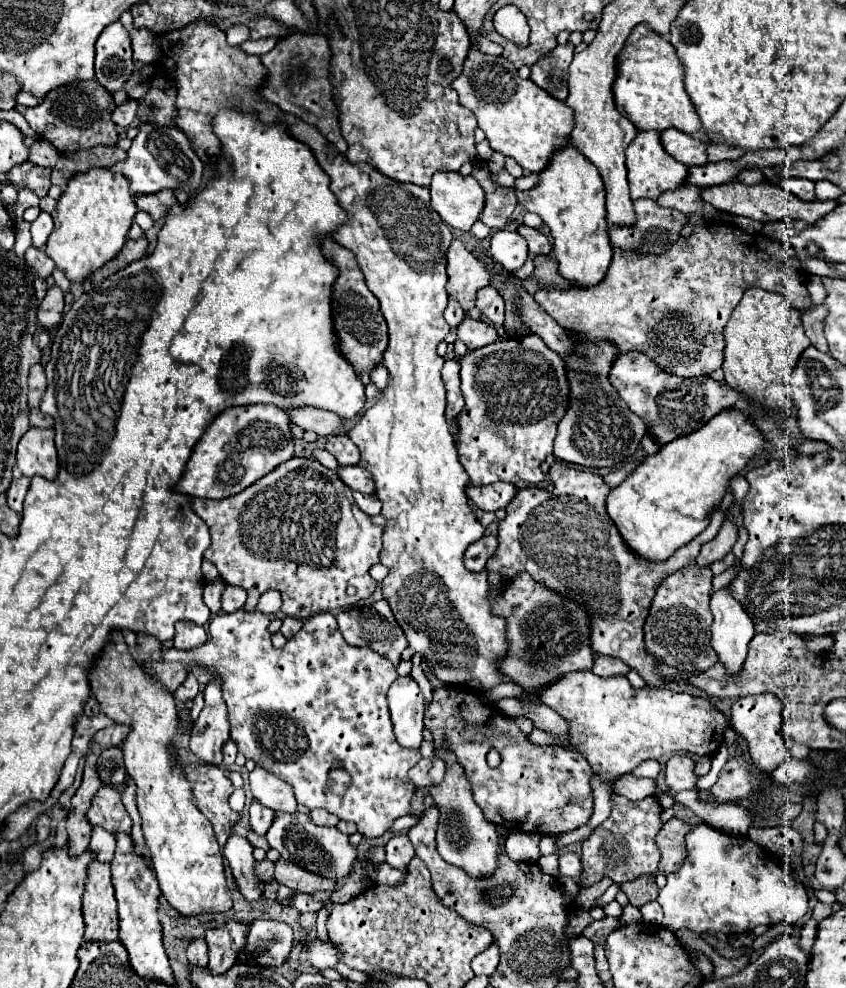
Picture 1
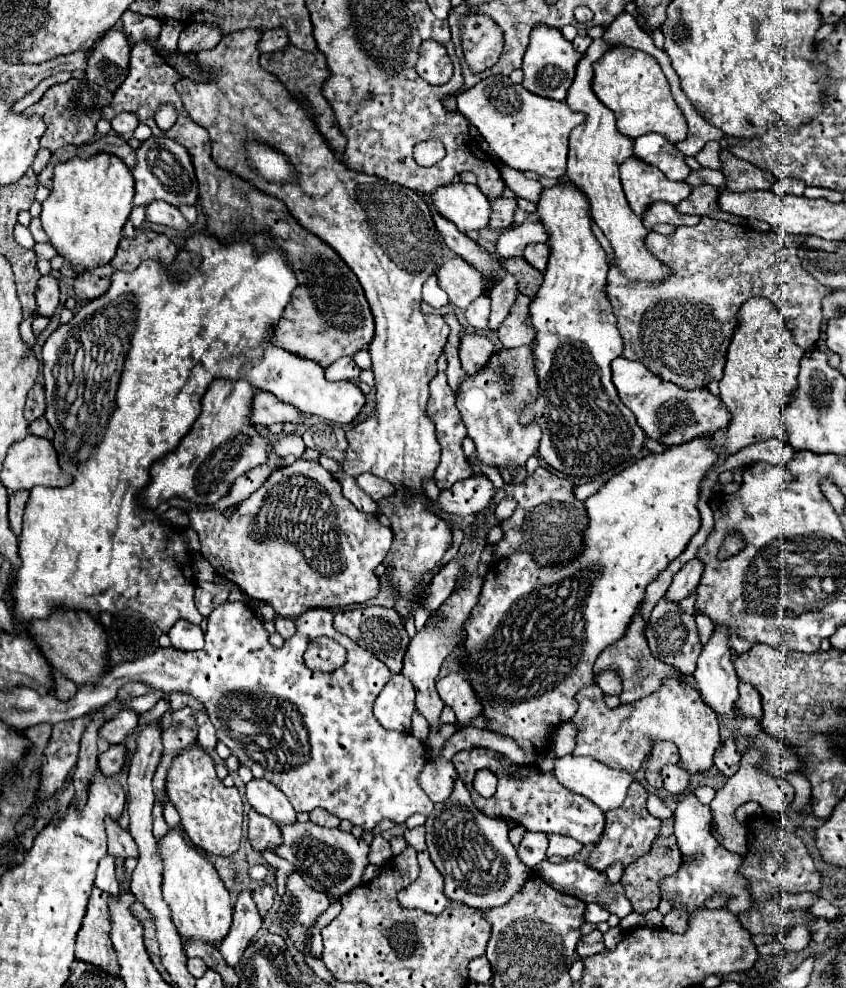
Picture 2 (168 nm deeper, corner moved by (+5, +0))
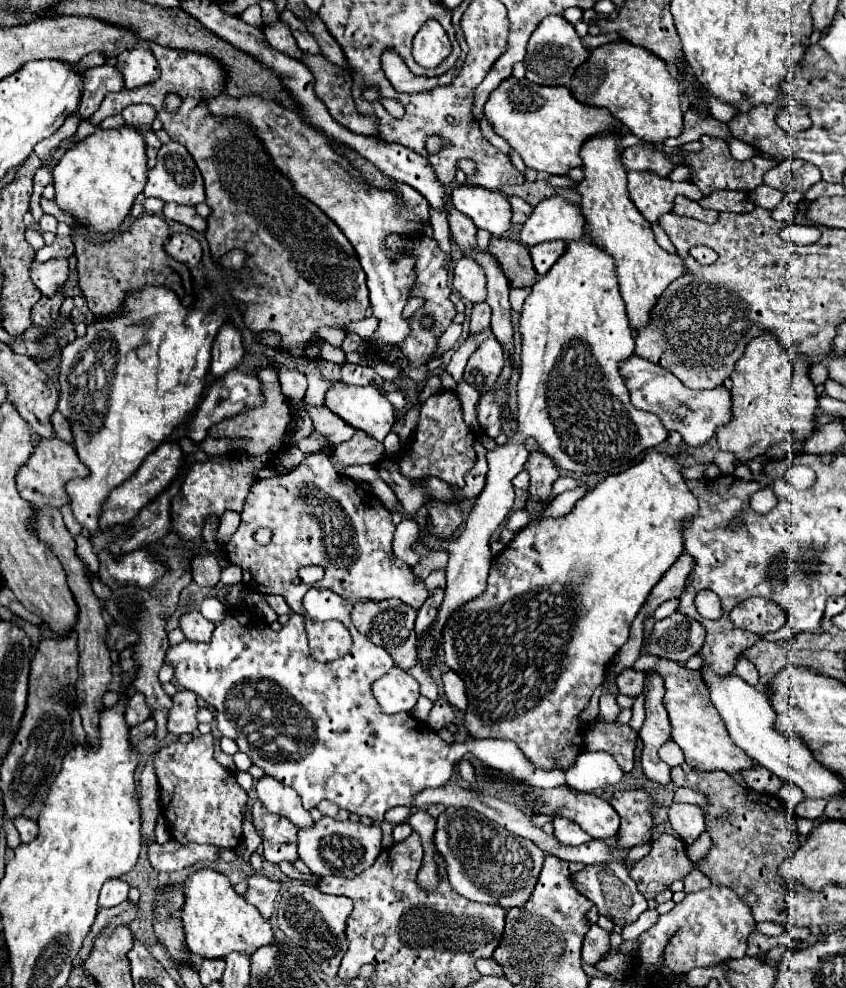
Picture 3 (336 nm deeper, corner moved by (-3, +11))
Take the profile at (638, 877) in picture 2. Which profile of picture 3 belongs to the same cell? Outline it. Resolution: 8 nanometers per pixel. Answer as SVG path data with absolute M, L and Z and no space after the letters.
M661 835L651 843L647 857L637 861L629 875L645 899L653 899L665 891L673 881L683 881L693 863L685 853L685 843L673 835Z

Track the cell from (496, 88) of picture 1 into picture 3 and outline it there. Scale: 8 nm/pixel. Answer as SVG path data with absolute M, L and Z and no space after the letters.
M515 77L505 79L491 91L485 103L485 115L491 119L495 133L521 155L527 167L549 175L567 175L571 169L579 167L579 151L587 139L603 133L617 133L619 137L627 133L607 109L587 107L575 101L567 87L543 87Z

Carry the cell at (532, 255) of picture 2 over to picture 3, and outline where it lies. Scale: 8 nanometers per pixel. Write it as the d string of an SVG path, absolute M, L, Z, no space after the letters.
M551 241L551 243L539 243L535 247L531 247L531 259L533 259L533 269L539 275L545 275L553 263L565 253L567 243L563 241Z

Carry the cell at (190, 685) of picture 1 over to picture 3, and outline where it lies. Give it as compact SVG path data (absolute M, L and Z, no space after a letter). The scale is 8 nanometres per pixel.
M177 691L173 695L173 709L169 713L167 731L175 735L193 733L197 729L197 709L197 695L191 695L191 691Z

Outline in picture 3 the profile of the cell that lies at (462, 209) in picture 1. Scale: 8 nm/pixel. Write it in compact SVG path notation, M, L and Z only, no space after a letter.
M459 185L451 193L453 205L473 219L477 229L499 237L511 227L511 205L501 191Z

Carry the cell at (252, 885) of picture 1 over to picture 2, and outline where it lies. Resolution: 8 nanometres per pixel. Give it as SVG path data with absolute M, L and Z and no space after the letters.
M243 888L235 902L233 926L219 946L223 958L229 966L235 966L239 962L243 950L247 948L247 944L251 942L251 938L257 934L259 928L261 928L261 916L255 906L255 900L251 896L251 890Z

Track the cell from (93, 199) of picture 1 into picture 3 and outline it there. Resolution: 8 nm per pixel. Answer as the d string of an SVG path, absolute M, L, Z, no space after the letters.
M133 125L119 129L97 129L87 139L65 151L53 169L55 203L71 213L77 227L89 233L111 233L129 215L133 201L147 181L145 139Z

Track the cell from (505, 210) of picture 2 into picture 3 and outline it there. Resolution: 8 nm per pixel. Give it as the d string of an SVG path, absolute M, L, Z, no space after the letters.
M509 197L509 203L511 203L511 209L513 209L513 219L511 221L517 223L517 225L523 225L527 221L527 217L531 215L533 207L519 197Z

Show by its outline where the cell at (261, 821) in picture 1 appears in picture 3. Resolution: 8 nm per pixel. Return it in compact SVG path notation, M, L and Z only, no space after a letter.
M261 801L253 803L251 809L251 819L253 825L263 839L263 857L271 863L281 863L281 861L297 861L297 827L281 817L271 813Z

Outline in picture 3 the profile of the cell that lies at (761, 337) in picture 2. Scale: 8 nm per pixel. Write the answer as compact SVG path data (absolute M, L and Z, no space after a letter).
M769 333L755 337L731 375L731 421L717 431L719 447L731 451L737 461L745 463L757 455L765 455L777 443L809 439L815 431L817 393L807 371L809 363L793 351L783 351L777 339Z

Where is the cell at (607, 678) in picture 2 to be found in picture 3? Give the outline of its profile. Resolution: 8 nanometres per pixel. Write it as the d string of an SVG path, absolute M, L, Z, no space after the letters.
M625 669L619 679L617 679L617 685L619 685L619 693L623 695L629 695L629 697L639 697L641 691L643 691L643 673L639 671L633 671L633 669Z

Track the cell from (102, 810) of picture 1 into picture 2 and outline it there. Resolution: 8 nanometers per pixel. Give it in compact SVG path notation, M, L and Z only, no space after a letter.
M105 818L105 828L109 834L109 854L111 856L121 856L121 858L129 858L135 856L137 858L137 846L135 840L131 838L131 834L119 826L117 820L113 818Z

